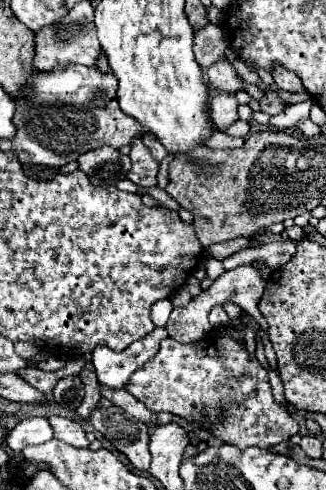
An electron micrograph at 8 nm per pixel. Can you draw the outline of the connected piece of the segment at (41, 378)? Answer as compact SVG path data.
M29 367L27 371L19 373L23 379L27 379L27 383L31 383L35 389L43 391L43 393L53 393L55 385L57 385L57 373L43 371L43 369L35 369L35 367Z

